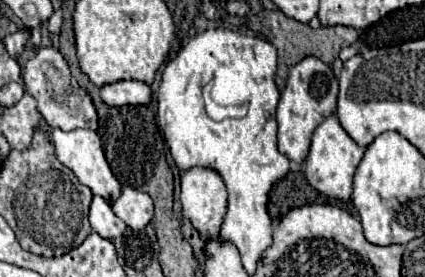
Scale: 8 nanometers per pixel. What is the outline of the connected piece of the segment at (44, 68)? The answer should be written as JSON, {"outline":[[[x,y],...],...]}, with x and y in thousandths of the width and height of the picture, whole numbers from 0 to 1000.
{"outline":[[[101,170],[73,206],[54,249],[54,300],[59,329],[87,365],[87,401],[106,430],[106,444],[120,466],[144,466],[144,473],[172,473],[186,458],[205,458],[228,473],[233,430],[228,430],[228,394],[200,321],[191,321],[176,292],[176,278],[162,256],[158,220],[148,213],[144,184],[129,170]]]}

